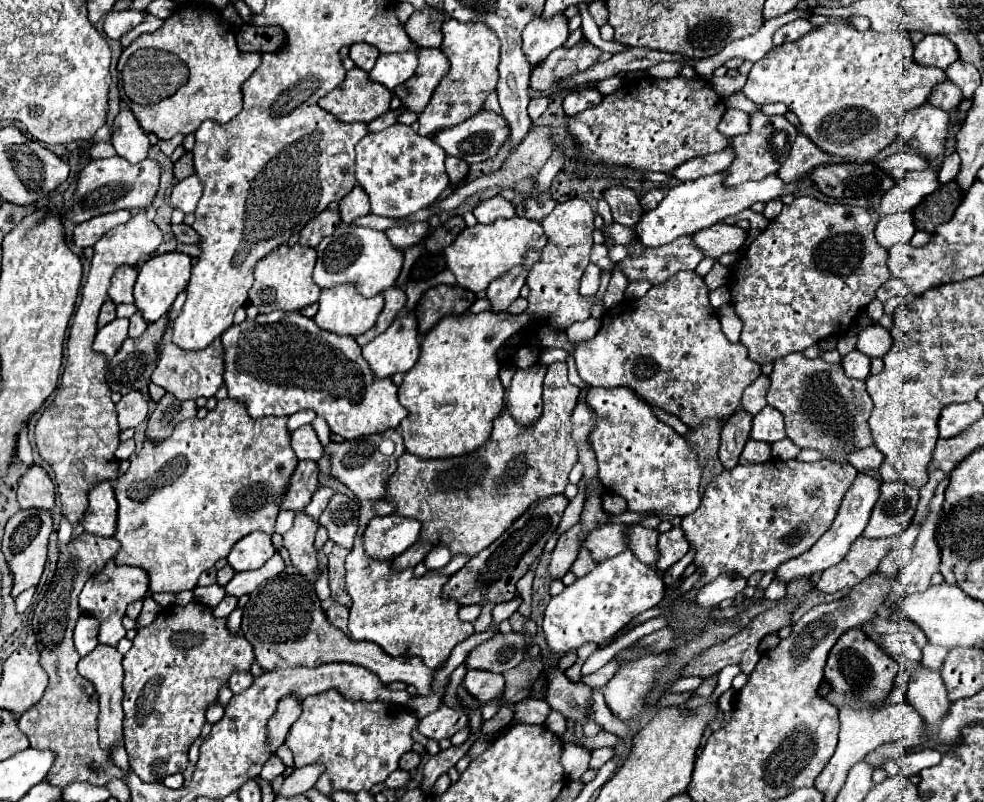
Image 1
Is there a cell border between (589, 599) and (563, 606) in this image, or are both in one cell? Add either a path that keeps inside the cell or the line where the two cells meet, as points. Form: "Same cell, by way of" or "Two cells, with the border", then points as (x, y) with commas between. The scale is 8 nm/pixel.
Same cell, by way of (576, 610)

